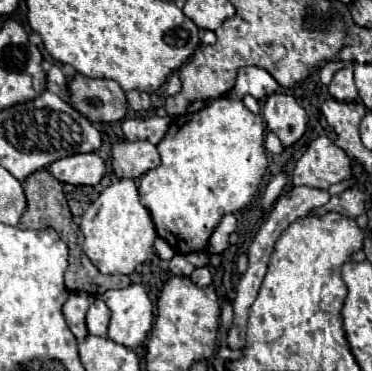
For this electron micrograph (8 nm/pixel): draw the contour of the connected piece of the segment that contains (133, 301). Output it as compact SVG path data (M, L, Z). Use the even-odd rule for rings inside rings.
M130 284L128 288L108 290L100 298L112 312L108 338L126 348L140 346L154 322L152 302L146 290L140 284Z

